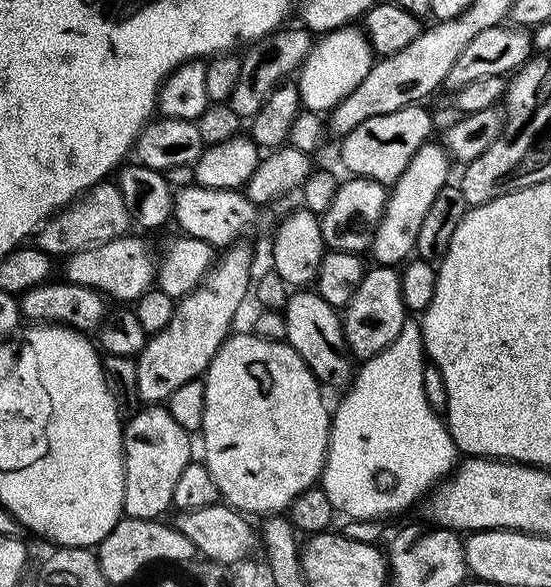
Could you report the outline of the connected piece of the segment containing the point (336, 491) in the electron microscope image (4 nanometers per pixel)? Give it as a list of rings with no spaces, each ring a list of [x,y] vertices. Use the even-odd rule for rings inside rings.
[[[407,318],[396,341],[357,368],[345,394],[342,404],[332,411],[326,466],[320,480],[322,491],[328,493],[328,501],[332,501],[335,512],[342,514],[343,511],[347,520],[385,520],[385,515],[398,515],[408,510],[422,494],[423,498],[455,470],[460,452],[443,416],[430,408],[424,393],[424,348],[417,318]]]

